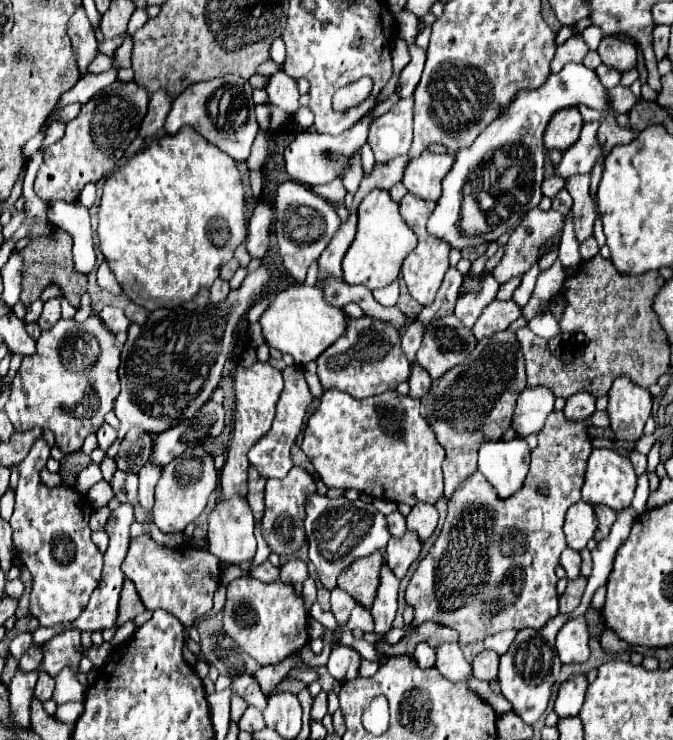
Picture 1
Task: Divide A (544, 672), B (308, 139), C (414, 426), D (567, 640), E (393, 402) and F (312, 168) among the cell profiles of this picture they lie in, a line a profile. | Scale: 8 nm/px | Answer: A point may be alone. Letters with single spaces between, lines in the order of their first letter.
A
B F
C E
D

